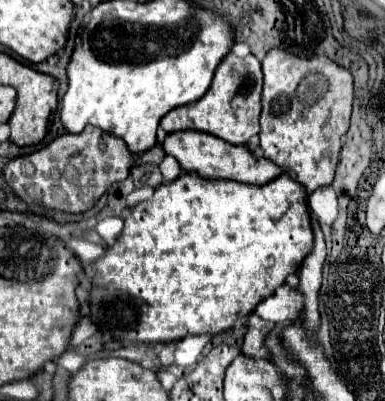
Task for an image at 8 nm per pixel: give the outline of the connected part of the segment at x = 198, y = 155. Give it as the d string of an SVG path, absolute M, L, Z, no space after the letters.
M182 130L182 132L168 134L162 148L166 154L174 156L180 162L182 170L198 172L204 178L228 178L228 180L238 180L238 182L248 182L248 184L268 184L270 180L282 174L282 168L274 164L272 160L256 158L246 146L232 146L206 132Z

